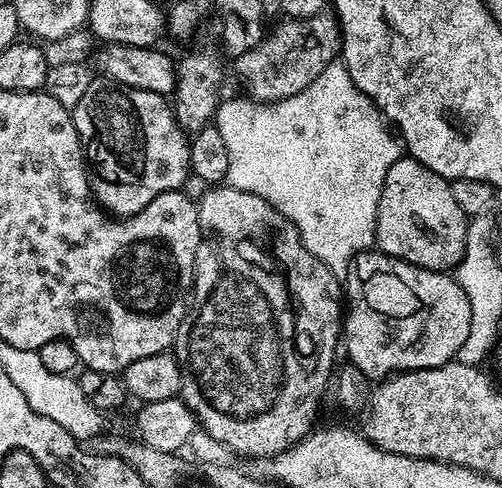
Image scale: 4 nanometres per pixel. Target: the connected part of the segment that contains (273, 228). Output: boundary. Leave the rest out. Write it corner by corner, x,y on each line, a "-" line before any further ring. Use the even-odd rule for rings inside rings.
217,183
203,191
205,193
198,197
196,206
200,242
196,252
196,275
190,294
190,312
180,324
174,342
176,361
180,365
179,396
196,417
199,428
205,429
214,439
218,439
225,450
233,449
244,457
252,457
251,459
272,457
275,453
296,445
303,437
313,432
312,420
316,417
316,408
320,405
324,388
327,385
329,388
333,380
334,366
337,364
336,345
338,349
342,341
342,281
333,275
326,263
310,255
308,248
300,242
299,231
266,199
250,191
235,189
227,183

